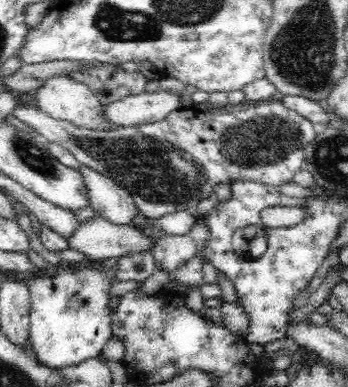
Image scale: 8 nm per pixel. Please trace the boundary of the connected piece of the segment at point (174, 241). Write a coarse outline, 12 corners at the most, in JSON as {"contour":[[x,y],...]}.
{"contour":[[189,235],[153,239],[155,268],[172,274],[197,255]]}

